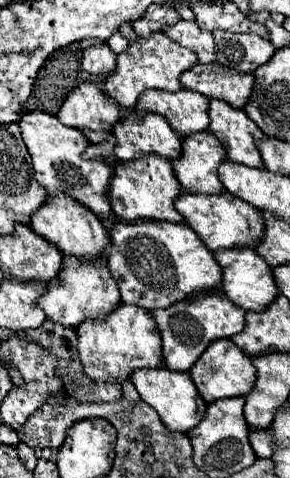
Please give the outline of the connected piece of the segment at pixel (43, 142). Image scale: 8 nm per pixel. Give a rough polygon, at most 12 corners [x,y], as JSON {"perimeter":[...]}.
{"perimeter":[[40,109],[22,115],[36,181],[100,219],[112,167],[82,159],[80,129]]}

